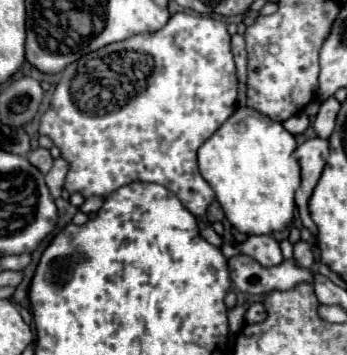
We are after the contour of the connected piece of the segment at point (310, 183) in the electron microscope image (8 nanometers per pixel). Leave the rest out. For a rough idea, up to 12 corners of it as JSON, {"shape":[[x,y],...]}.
{"shape":[[325,139],[301,143],[293,155],[301,167],[295,197],[303,225],[315,235],[307,203],[329,155]]}

